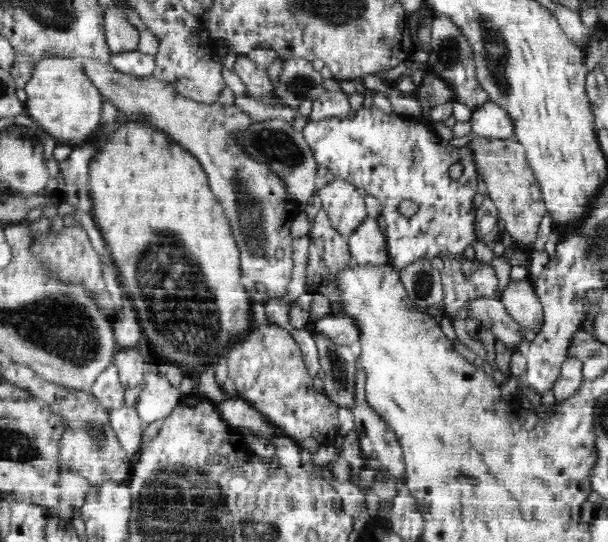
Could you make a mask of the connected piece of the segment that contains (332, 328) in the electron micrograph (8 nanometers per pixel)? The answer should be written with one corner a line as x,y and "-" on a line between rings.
324,316
314,322
312,332
315,337
320,336
334,346
346,346
349,349
355,348
358,341
358,330
348,316

